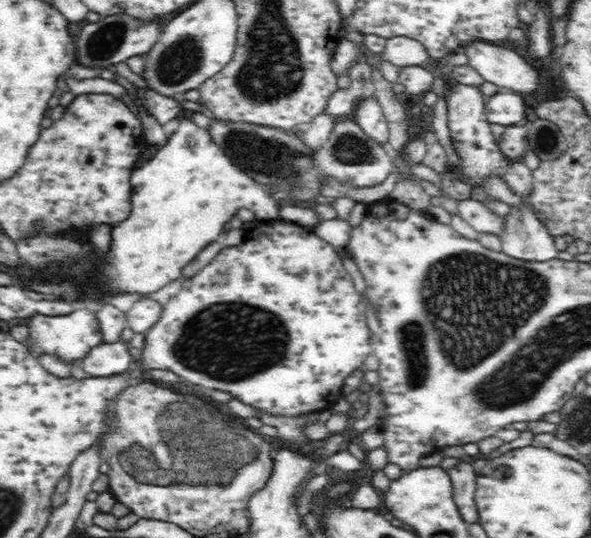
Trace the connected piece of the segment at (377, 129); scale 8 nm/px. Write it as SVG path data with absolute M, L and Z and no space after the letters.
M375 97L361 99L361 101L357 103L355 117L356 123L371 141L383 149L385 149L385 145L389 145L391 134L389 134L387 118Z

